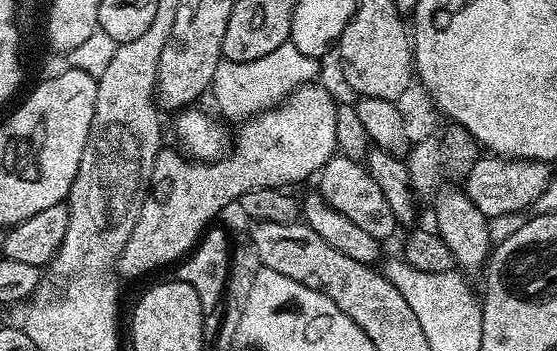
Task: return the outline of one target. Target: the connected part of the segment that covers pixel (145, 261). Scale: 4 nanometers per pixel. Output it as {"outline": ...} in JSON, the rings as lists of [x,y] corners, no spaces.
{"outline":[[[311,81],[306,86],[295,88],[279,105],[244,119],[238,125],[241,127],[238,128],[237,134],[235,130],[232,135],[231,149],[216,160],[194,160],[176,149],[161,149],[151,172],[149,194],[139,212],[139,220],[117,260],[116,269],[120,273],[122,270],[129,278],[137,278],[140,274],[149,274],[152,270],[167,265],[168,262],[176,263],[184,259],[197,245],[201,235],[210,229],[212,222],[209,221],[220,210],[237,204],[245,192],[269,187],[293,188],[291,186],[296,182],[305,182],[312,174],[314,177],[322,170],[338,153],[335,118],[339,102],[329,95],[327,87],[317,85],[316,81]]]}

